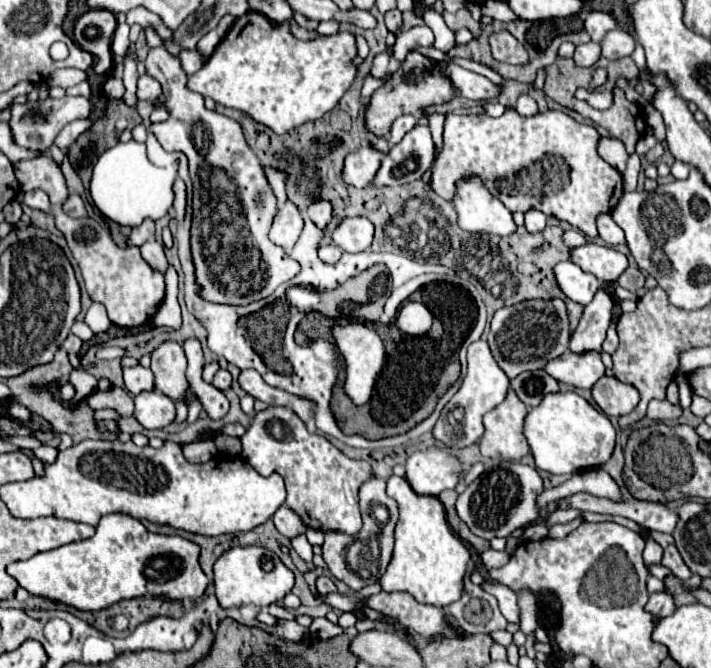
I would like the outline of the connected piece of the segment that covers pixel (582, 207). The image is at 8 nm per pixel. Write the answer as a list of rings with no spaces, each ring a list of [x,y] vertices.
[[[507,110],[501,118],[447,114],[443,152],[439,156],[439,166],[435,166],[433,170],[433,182],[439,184],[441,198],[453,200],[457,194],[457,184],[463,178],[477,176],[483,180],[483,186],[491,192],[491,196],[501,200],[511,212],[539,210],[561,222],[569,222],[585,236],[595,238],[597,214],[611,212],[623,194],[623,178],[597,154],[597,138],[599,132],[593,126],[579,124],[571,116],[557,110],[549,110],[545,114],[535,114],[529,118],[519,116],[515,110]]]

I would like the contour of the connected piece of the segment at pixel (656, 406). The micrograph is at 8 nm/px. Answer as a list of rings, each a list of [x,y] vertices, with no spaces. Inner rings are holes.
[[[651,400],[649,408],[647,408],[647,418],[657,420],[657,422],[679,420],[681,418],[681,408],[669,404],[667,400]]]

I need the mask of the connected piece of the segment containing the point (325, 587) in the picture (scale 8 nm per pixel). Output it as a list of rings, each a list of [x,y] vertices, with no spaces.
[[[319,576],[317,578],[317,596],[323,596],[323,594],[329,594],[329,592],[337,592],[337,586],[331,578],[327,576]]]

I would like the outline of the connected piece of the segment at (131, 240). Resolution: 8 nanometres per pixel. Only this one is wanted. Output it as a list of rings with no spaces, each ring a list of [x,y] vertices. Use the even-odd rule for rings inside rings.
[[[145,220],[141,226],[135,226],[127,238],[127,246],[141,246],[145,244],[149,238],[153,238],[155,232],[155,222],[153,220]]]

